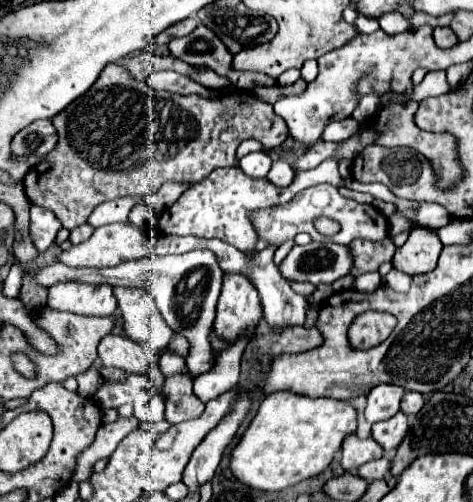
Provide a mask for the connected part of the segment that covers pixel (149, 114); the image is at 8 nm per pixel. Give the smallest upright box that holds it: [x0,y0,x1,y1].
[23,64,287,230]

